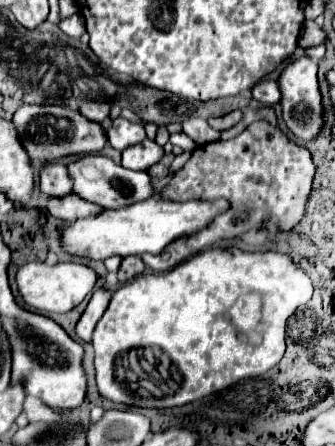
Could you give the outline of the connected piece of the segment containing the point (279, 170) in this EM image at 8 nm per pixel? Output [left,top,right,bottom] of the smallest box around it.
[142,121,316,271]

